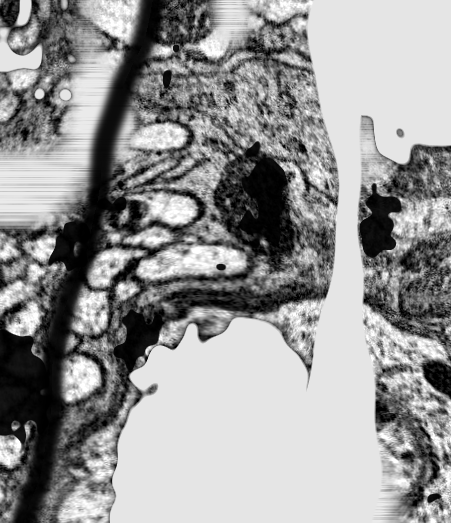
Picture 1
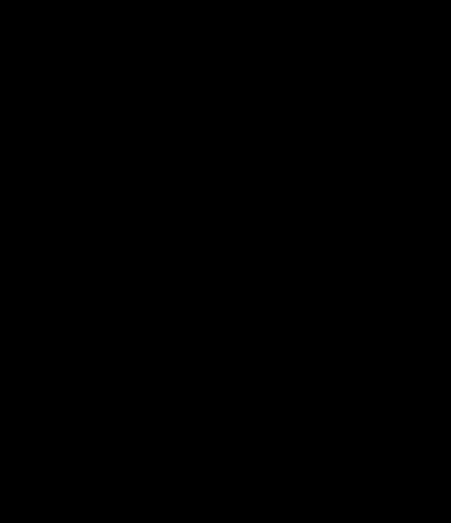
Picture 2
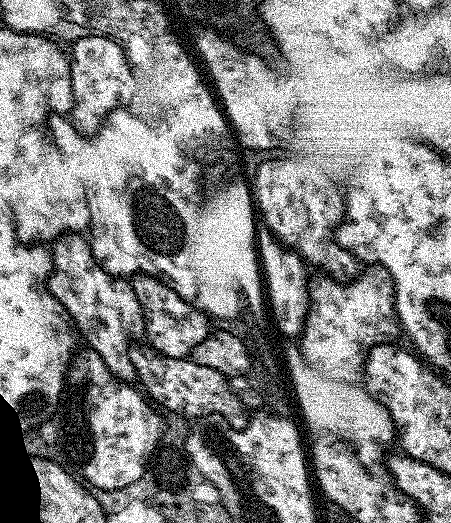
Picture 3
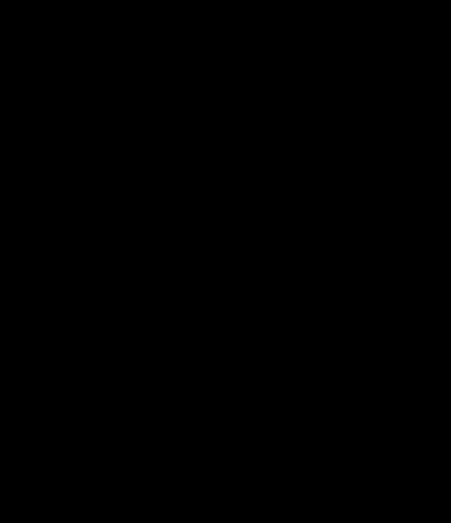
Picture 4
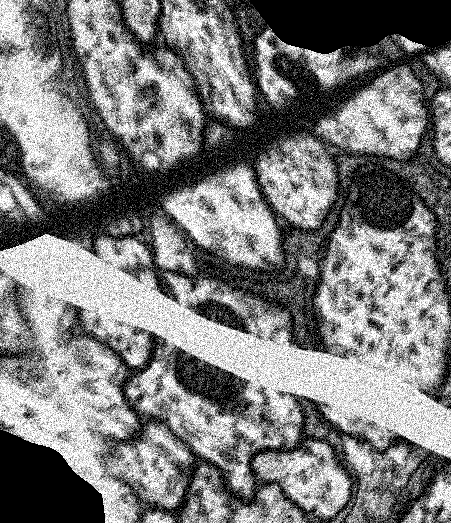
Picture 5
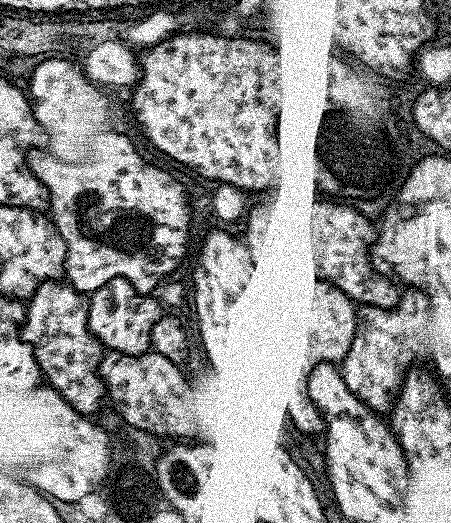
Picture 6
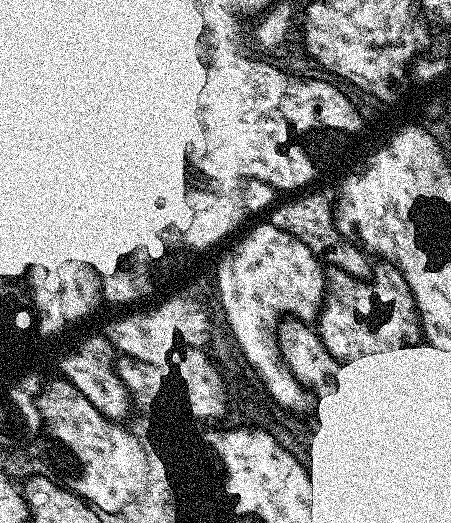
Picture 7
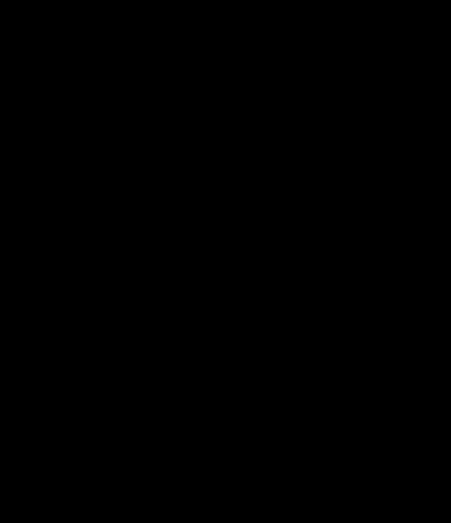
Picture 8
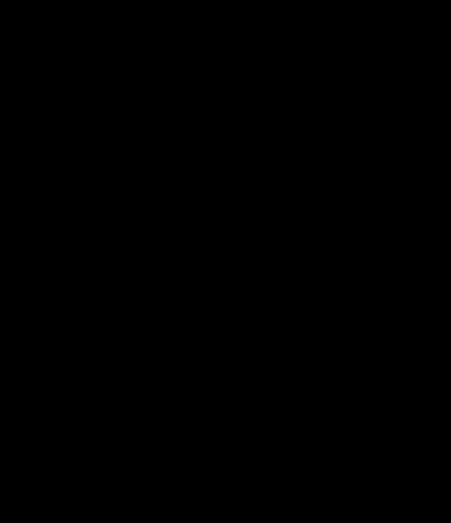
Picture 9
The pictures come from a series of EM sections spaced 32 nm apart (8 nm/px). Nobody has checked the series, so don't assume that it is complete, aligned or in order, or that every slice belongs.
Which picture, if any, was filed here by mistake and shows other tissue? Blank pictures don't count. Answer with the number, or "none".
1

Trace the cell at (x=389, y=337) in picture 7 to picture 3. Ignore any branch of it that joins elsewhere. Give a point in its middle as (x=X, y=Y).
(x=344, y=324)

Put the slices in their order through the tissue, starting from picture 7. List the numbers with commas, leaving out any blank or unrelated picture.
7, 6, 5, 3

